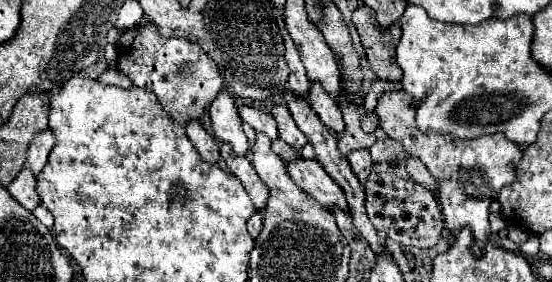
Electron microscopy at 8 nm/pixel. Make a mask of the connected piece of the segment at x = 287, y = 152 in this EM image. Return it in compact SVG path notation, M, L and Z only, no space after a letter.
M273 139L271 141L271 147L273 147L273 151L283 159L283 161L289 161L289 159L295 159L299 153L293 149L293 147L289 147L289 145L285 145L281 139Z

